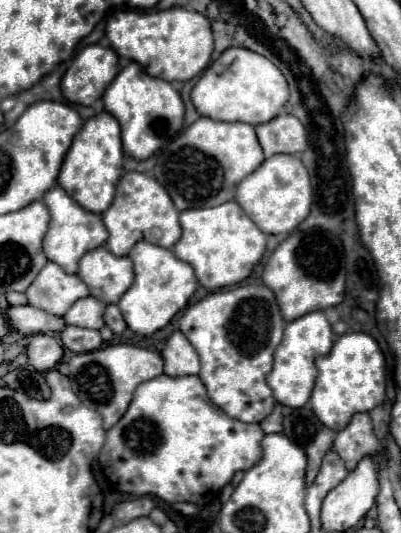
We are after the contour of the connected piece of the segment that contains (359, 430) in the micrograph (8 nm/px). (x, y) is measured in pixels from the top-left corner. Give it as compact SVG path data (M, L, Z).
M359 412L357 416L353 416L347 428L337 432L333 450L343 458L347 470L351 472L361 458L379 458L385 452L385 444L375 436L369 414Z

